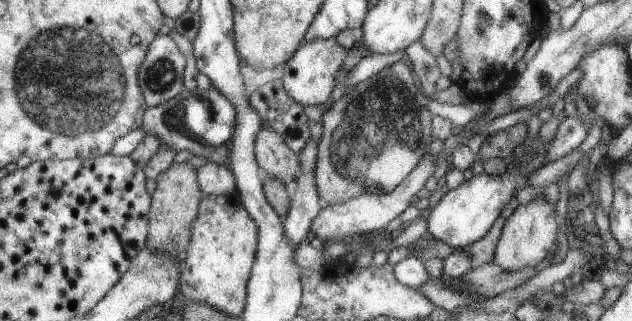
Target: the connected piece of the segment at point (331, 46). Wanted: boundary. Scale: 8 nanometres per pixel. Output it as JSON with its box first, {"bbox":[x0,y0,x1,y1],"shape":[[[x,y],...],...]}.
{"bbox":[283,38,347,106],"shape":[[[335,38],[311,39],[295,50],[295,53],[283,64],[283,89],[289,99],[301,106],[321,105],[327,103],[335,84],[335,73],[339,69],[347,50],[343,49]]]}

